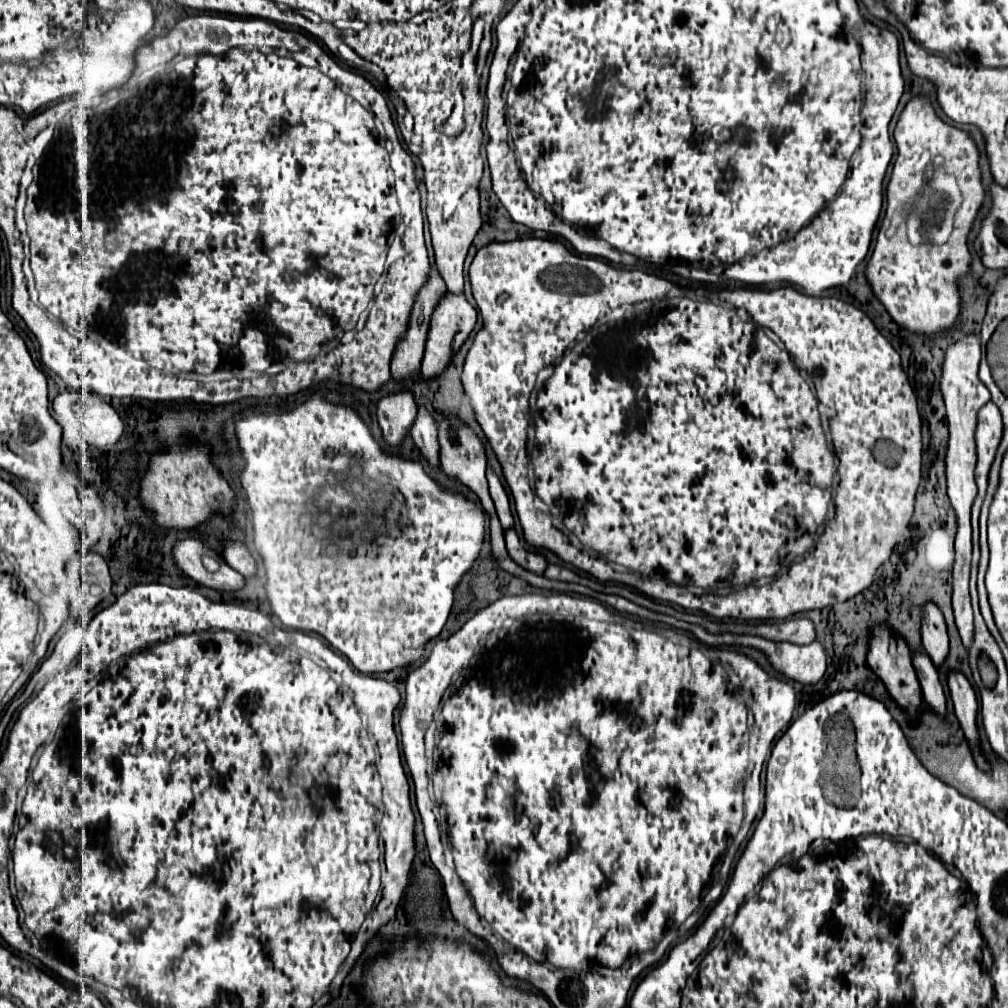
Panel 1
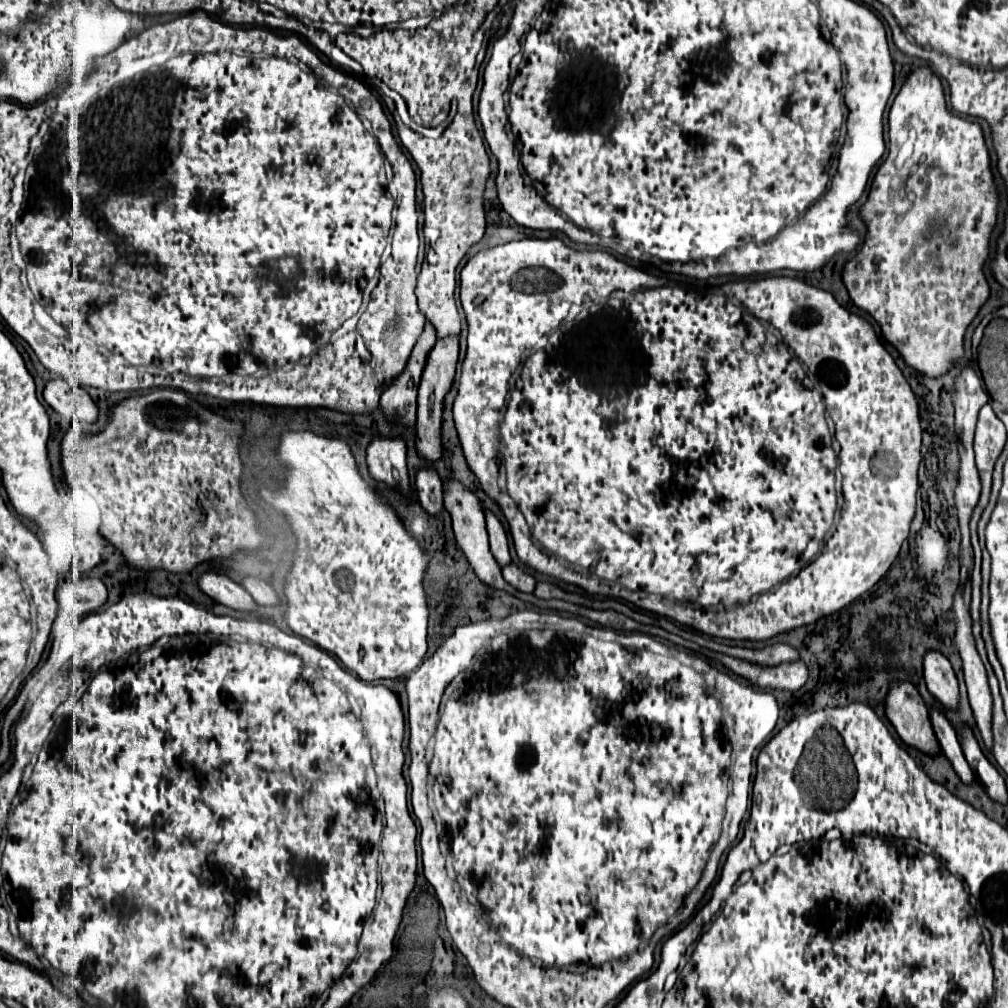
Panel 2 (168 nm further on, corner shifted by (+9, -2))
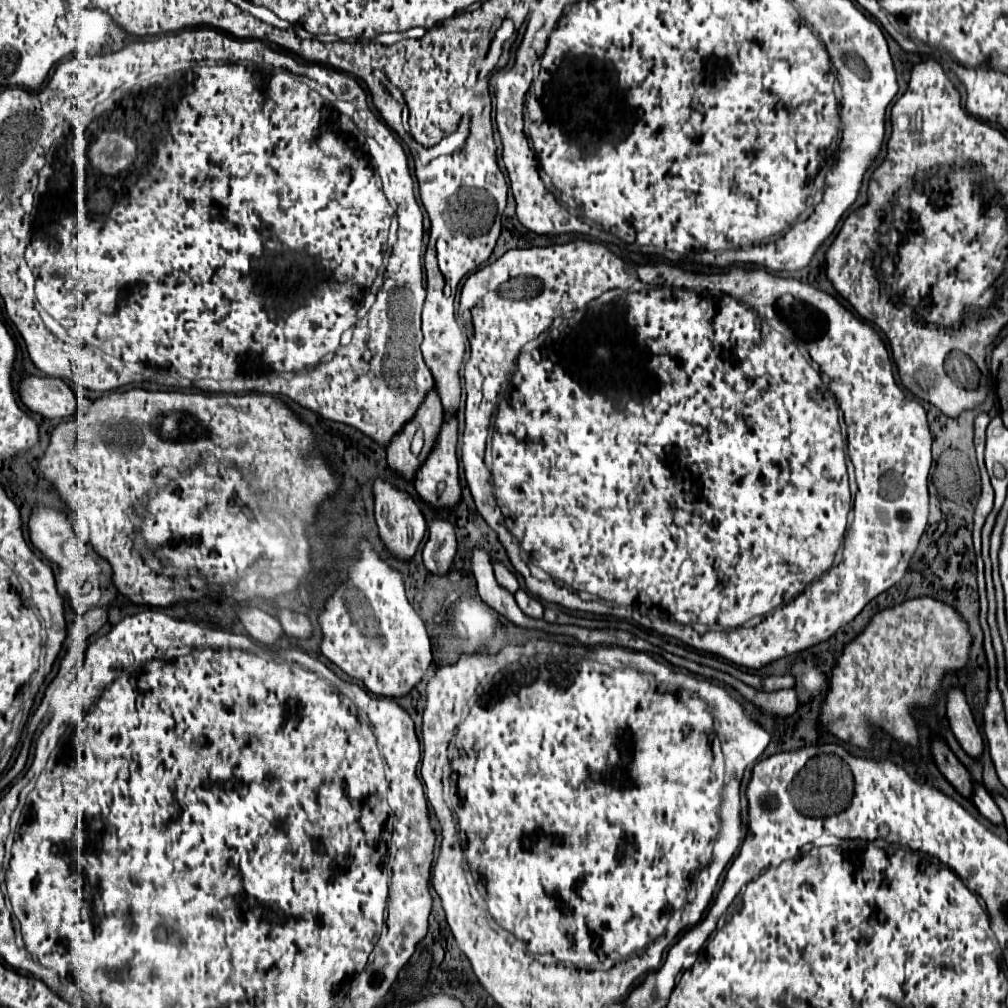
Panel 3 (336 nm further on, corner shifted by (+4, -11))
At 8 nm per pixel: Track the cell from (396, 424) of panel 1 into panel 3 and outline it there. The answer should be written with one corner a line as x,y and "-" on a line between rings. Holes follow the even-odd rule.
381,479
375,481
373,493
375,493
375,519
377,519
381,543
387,547
387,551
395,559
409,563
425,535
425,519
417,507
417,503
405,491
399,491

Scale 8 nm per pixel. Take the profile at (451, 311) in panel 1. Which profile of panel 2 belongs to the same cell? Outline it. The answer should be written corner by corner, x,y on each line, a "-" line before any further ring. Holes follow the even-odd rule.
446,336
446,338
436,340
434,348
430,350
430,354
426,358
422,380
420,380
420,386
418,386
418,412
416,412
418,440
416,440
416,448
418,448
418,454
422,458
430,460
430,462
434,462
442,456
442,444
440,444
442,400
452,386
454,372
456,372
456,362
458,362
458,336

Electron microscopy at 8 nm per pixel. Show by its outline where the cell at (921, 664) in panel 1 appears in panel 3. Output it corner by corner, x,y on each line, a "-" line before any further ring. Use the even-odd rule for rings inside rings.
975,783
973,803
975,803
975,807
979,809
979,813
981,813
985,819
989,819
989,821
995,823
995,825
1003,825
1003,815
1001,815
1001,811
999,811
995,799
985,791
983,785
977,785
977,783

